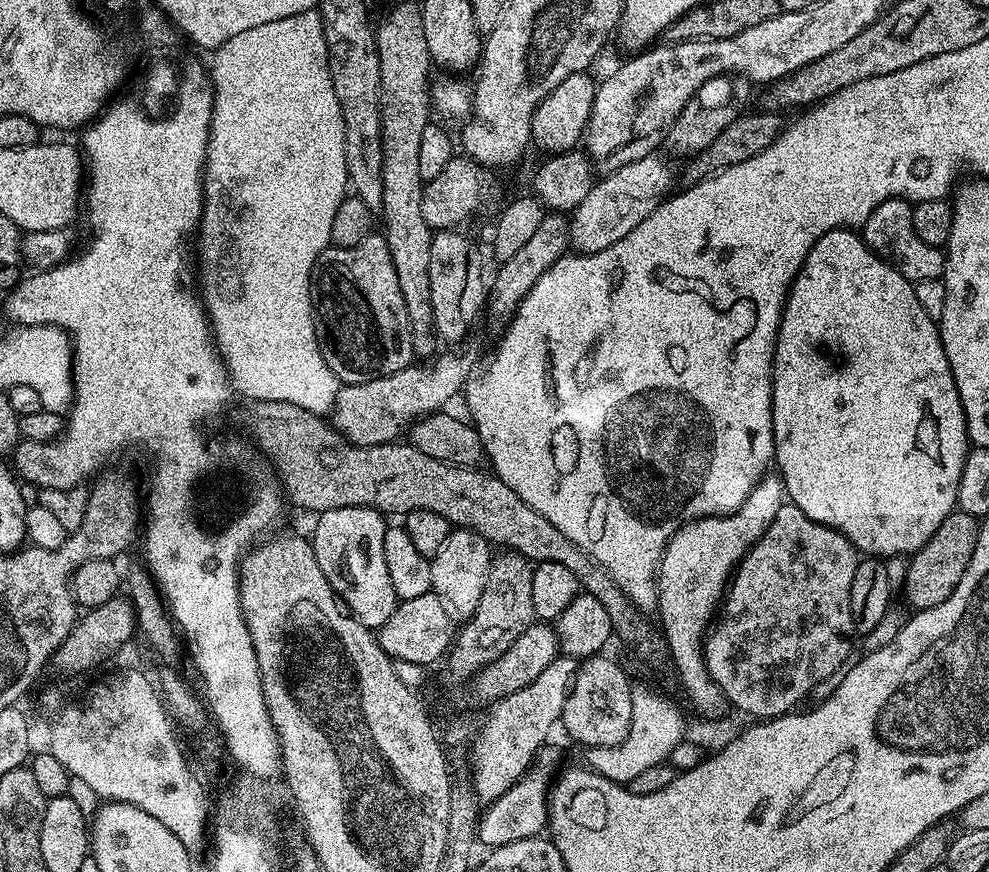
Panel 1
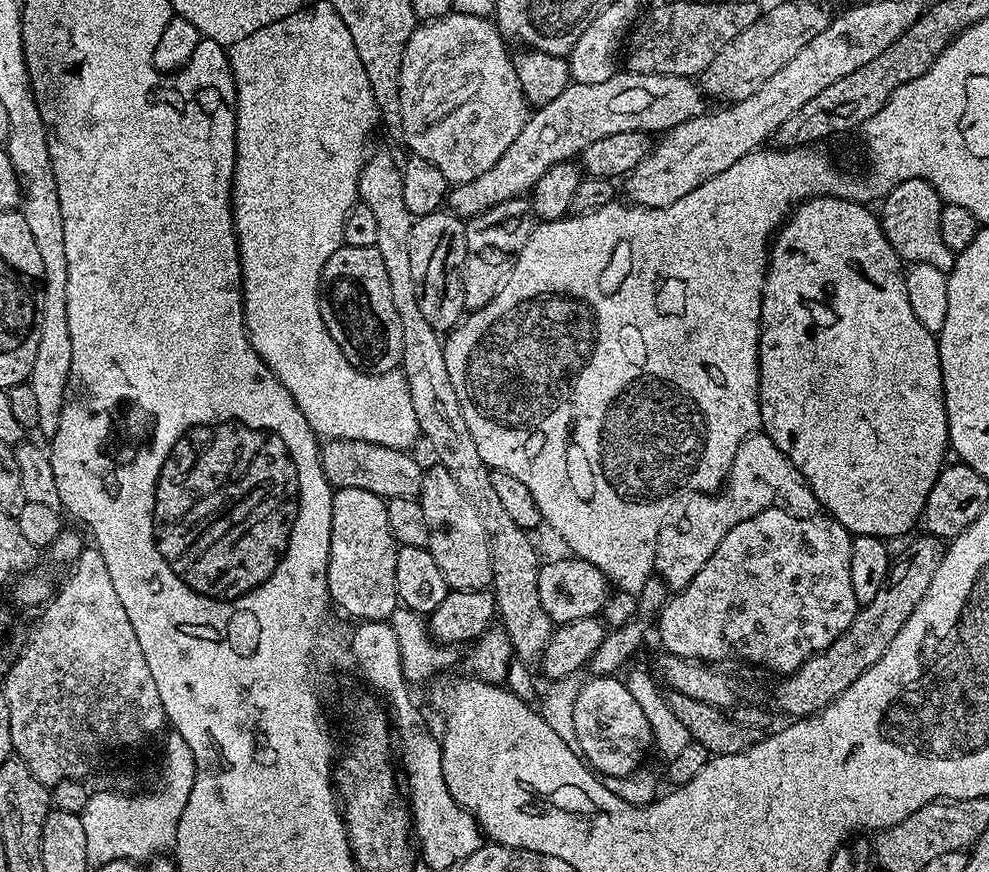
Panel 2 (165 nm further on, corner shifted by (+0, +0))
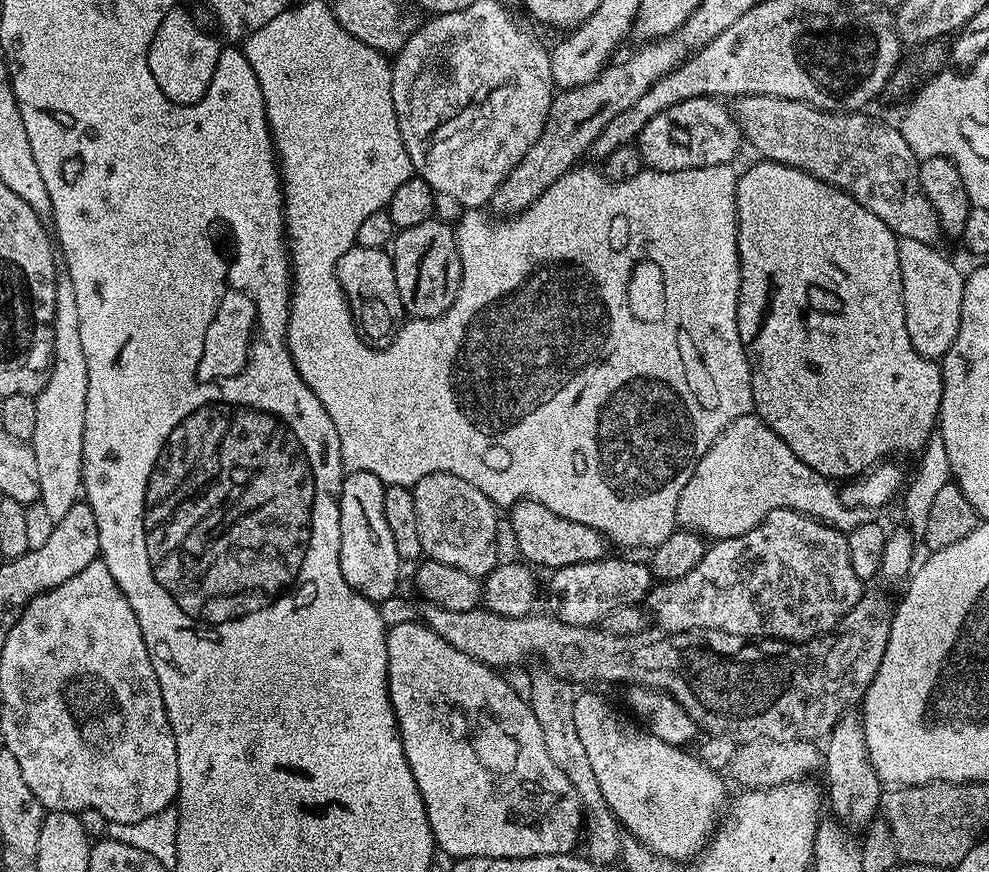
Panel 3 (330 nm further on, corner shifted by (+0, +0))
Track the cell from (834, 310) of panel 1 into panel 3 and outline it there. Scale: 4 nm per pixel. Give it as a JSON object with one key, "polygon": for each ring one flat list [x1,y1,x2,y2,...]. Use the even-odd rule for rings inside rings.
{"polygon":[[757,159,757,164,739,173,736,181,736,237,740,259,740,289,738,290,738,334,742,338,748,365,752,367,752,402,755,415,778,434,818,474,833,482,844,482,857,477,895,452,920,454,927,446,933,429,937,427,942,398,940,364,914,350,910,334,906,334,906,314,902,294,902,274,898,262,898,237,882,222,858,206,850,194,814,178,797,168,776,164,773,160]]}

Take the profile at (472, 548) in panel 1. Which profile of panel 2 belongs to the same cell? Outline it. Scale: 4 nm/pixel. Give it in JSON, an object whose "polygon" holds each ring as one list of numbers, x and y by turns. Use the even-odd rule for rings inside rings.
{"polygon":[[439,466,423,473,418,497,422,514,426,517,428,531,428,553,438,562,442,578,446,578,449,589,458,592,483,592,492,583,490,570,490,546,486,538,486,529,474,511,474,506,458,490,454,478,446,474]]}

